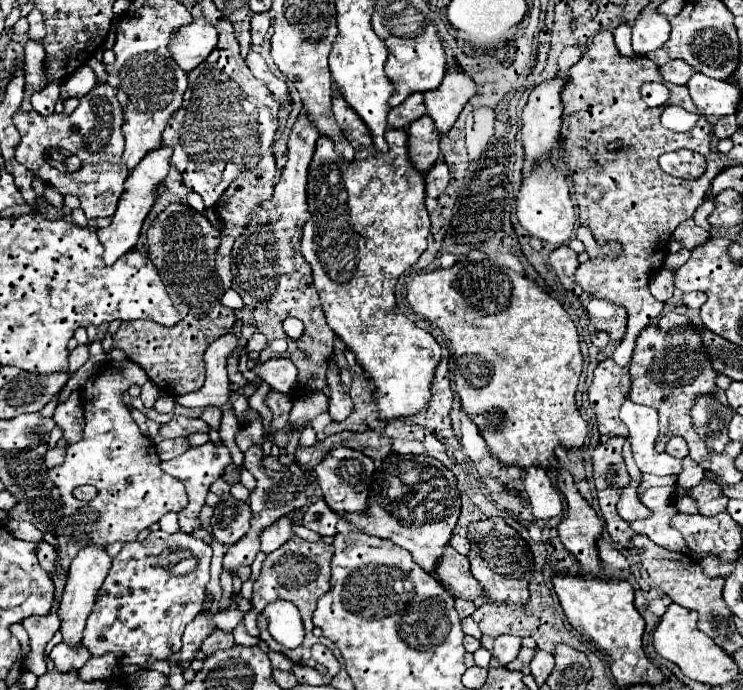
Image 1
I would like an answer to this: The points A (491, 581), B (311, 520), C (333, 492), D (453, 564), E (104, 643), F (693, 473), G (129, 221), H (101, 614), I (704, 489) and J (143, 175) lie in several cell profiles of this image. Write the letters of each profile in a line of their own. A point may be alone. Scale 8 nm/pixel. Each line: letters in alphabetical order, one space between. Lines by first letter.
A
B
C
D
E H
F
G J
I

